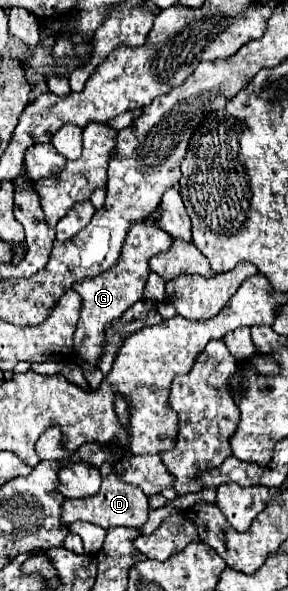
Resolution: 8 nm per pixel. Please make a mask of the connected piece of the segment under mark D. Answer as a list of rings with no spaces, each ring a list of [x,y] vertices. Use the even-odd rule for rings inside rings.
[[[109,472],[103,478],[103,484],[99,488],[99,492],[95,496],[89,498],[81,498],[81,500],[65,500],[61,506],[61,522],[65,526],[71,526],[77,520],[85,520],[91,524],[101,526],[103,530],[109,528],[117,528],[117,526],[127,526],[127,528],[141,528],[147,522],[151,508],[147,504],[147,496],[141,492],[141,488],[125,484],[117,472]]]

